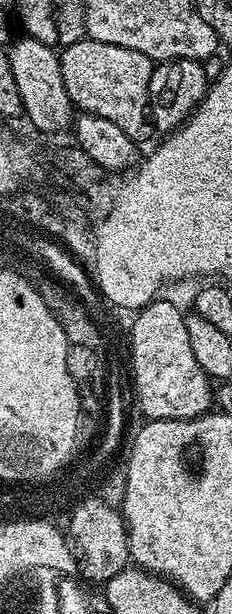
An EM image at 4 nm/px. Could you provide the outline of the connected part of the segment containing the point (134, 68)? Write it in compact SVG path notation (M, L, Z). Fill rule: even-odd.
M88 37L75 45L64 48L60 52L61 68L63 69L63 85L67 85L67 97L71 97L74 108L78 112L94 114L119 125L127 137L141 141L151 132L149 118L149 86L151 73L155 66L154 60L148 59L143 53L135 53L135 49L123 49L123 45L107 45L103 41L95 41Z

